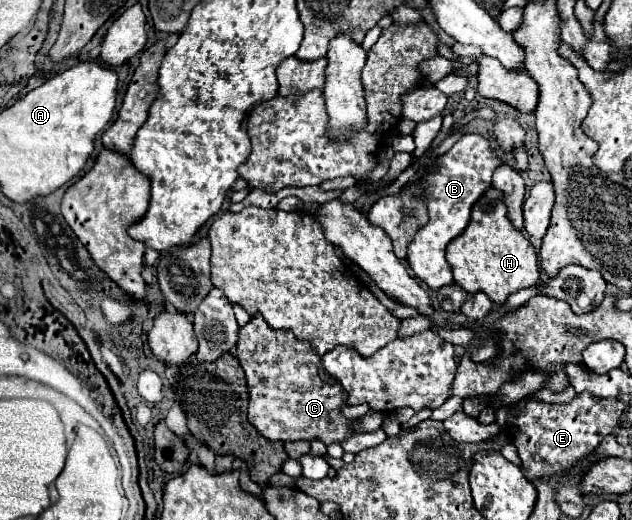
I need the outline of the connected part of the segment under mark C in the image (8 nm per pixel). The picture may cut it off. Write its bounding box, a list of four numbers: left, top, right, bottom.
[235,316,353,446]

